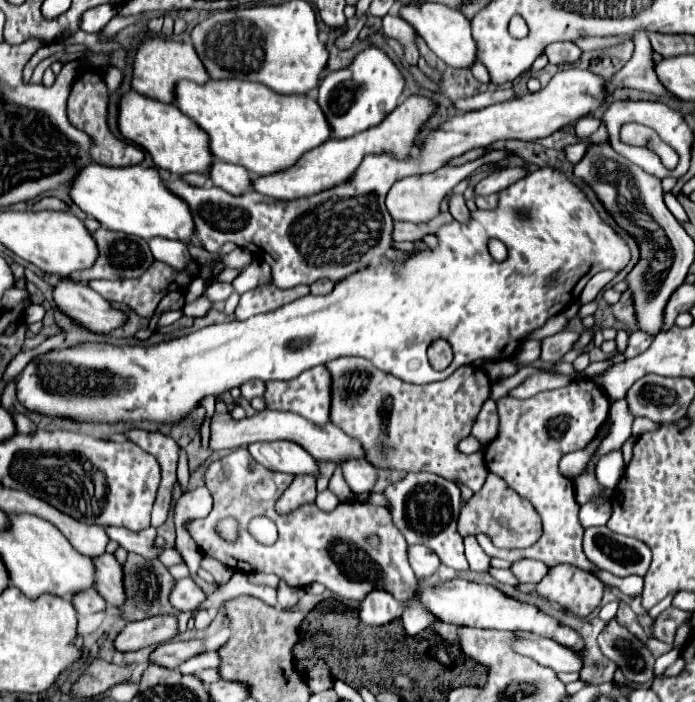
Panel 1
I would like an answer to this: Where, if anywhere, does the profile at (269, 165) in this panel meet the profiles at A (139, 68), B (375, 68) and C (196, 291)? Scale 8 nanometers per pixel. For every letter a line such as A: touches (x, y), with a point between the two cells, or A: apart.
A: touches (190, 81)
B: touches (324, 115)
C: apart

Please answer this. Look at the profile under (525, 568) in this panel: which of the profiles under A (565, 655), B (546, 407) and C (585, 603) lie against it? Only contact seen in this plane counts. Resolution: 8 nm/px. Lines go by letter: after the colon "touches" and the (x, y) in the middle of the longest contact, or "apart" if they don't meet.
A: apart
B: touches (532, 558)
C: touches (537, 581)

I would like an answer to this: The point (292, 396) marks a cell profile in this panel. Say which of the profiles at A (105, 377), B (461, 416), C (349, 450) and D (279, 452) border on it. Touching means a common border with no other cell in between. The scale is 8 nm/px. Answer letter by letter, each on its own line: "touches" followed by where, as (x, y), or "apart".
A: touches (297, 375)
B: touches (331, 392)
C: touches (299, 415)
D: apart

